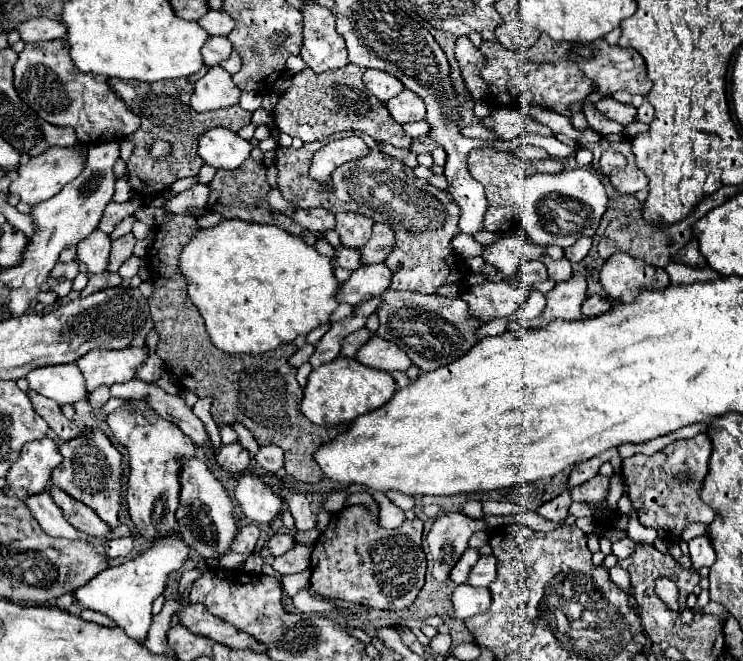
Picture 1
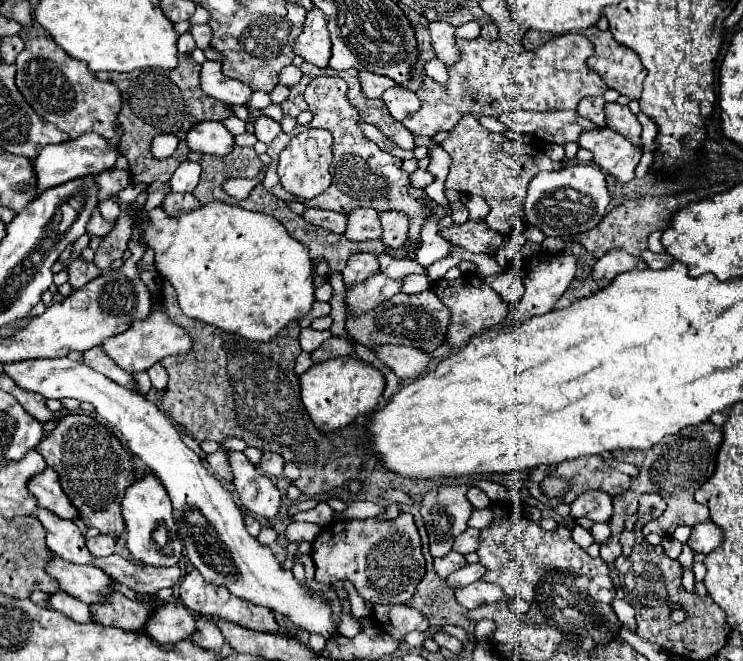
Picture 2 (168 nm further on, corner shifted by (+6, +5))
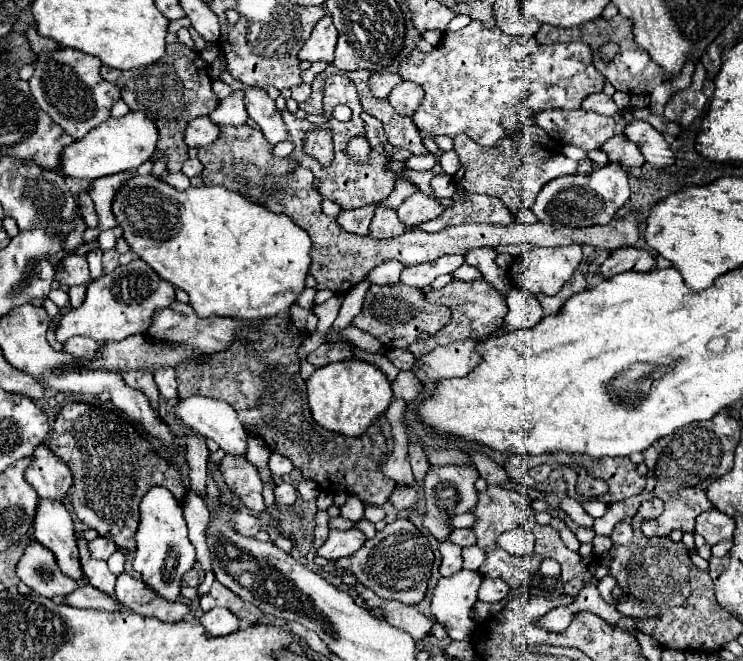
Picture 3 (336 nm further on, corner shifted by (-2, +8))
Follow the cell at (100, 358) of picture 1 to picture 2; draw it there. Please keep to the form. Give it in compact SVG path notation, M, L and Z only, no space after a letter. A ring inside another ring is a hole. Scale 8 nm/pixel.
M156 303L154 311L148 319L142 319L140 323L132 323L132 327L120 335L114 335L112 339L104 341L102 349L114 359L118 367L122 367L128 373L138 373L150 369L154 363L162 361L168 355L184 355L192 349L192 337L184 331L184 327L172 323L168 319L168 313L164 311L162 303Z

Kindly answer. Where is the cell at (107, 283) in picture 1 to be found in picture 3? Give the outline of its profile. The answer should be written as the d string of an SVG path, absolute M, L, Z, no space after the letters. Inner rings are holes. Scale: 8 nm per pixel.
M86 256L64 258L64 270L56 270L56 280L66 286L88 286L92 282Z

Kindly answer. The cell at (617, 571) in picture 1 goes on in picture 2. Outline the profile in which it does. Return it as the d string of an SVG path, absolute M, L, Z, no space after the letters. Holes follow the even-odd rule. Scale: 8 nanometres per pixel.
M704 421L696 427L686 427L678 435L662 439L656 447L652 447L648 451L622 451L624 461L636 465L640 469L640 475L632 481L630 491L614 497L614 513L608 521L610 539L600 543L600 557L604 559L604 563L614 563L614 559L620 555L618 537L620 537L620 531L624 529L624 517L628 513L636 513L638 497L642 493L660 493L664 497L664 501L668 503L666 511L662 513L662 517L658 521L650 521L642 527L644 537L650 533L660 533L660 531L664 535L670 535L678 525L694 527L694 525L710 519L708 507L694 501L694 491L712 477L712 473L716 469L716 455L718 455L720 443L722 443L722 427L716 427L710 421Z

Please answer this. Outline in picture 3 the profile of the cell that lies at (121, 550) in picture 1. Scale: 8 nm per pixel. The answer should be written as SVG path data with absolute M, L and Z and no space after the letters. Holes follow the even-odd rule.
M98 536L96 540L92 540L92 542L88 544L88 548L90 548L92 556L94 556L94 558L100 558L100 560L108 560L108 558L118 550L118 546L116 546L112 540L104 538L104 536Z

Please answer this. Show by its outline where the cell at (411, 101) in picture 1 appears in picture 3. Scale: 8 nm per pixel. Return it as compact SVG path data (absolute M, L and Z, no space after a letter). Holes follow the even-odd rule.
M400 82L388 96L392 108L400 114L400 116L412 116L414 110L422 104L424 100L424 90L414 84L414 82Z

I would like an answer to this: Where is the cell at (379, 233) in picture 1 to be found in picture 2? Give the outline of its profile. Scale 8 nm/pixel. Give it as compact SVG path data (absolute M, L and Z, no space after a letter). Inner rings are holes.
M398 211L380 213L380 221L384 227L382 241L390 247L400 247L408 239L408 215Z

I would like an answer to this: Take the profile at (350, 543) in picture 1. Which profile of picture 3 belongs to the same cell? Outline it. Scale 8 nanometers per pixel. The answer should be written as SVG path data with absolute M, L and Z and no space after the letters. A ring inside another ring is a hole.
M398 518L386 524L382 532L376 532L372 540L366 540L358 552L346 558L338 558L336 570L354 574L360 584L376 592L380 598L398 600L402 604L418 604L424 598L432 564L434 554L426 536L422 536L408 518Z

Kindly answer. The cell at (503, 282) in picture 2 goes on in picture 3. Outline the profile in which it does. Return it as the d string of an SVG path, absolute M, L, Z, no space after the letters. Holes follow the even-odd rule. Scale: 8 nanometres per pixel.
M512 286L506 292L506 304L508 304L508 314L504 320L506 330L532 328L544 316L540 302L530 292L526 292L524 288L518 288L518 286Z

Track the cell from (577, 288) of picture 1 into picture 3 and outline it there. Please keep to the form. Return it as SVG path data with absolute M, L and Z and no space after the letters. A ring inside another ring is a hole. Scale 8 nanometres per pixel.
M580 246L536 248L524 254L524 266L516 274L516 284L532 294L556 296L560 288L572 280L582 260Z

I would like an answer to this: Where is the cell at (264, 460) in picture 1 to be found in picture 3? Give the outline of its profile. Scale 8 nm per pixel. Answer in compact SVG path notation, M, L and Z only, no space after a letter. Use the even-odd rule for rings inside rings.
M272 452L268 466L270 466L270 472L272 472L274 476L284 476L284 474L290 474L290 472L292 472L292 468L294 468L294 466L292 466L292 462L290 462L286 456L276 454L276 452Z

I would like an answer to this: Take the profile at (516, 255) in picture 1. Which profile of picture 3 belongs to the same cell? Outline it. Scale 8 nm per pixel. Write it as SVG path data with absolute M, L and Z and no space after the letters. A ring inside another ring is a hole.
M462 188L454 194L454 206L444 210L436 220L430 220L428 224L422 224L420 228L424 232L440 232L448 226L458 224L512 224L514 216L512 212L494 196L486 194L472 194L464 192Z

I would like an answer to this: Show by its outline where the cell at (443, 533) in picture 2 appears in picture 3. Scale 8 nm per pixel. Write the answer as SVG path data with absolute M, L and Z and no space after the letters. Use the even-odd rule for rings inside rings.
M432 466L426 474L424 480L424 500L426 500L426 516L422 520L422 524L430 530L430 534L436 540L446 540L452 534L452 526L450 526L450 512L470 512L476 508L478 504L478 492L474 488L474 482L478 480L478 472L474 468L468 466Z

